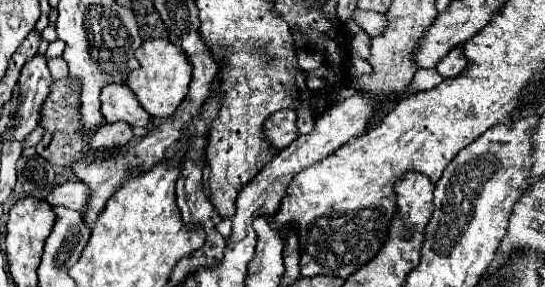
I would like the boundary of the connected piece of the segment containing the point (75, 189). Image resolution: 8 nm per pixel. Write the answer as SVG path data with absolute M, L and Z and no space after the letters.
M66 182L56 186L48 196L48 204L56 204L56 206L66 206L72 210L80 210L84 212L90 198L92 198L92 190L84 184L84 182Z

